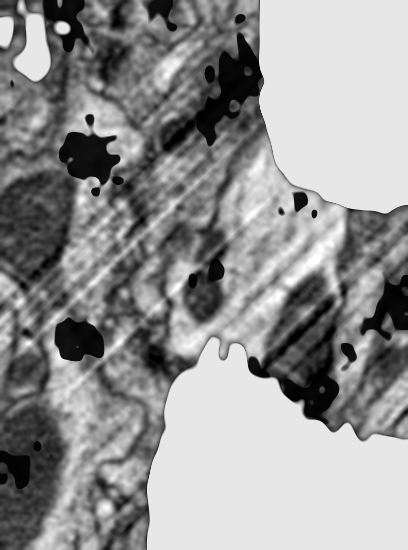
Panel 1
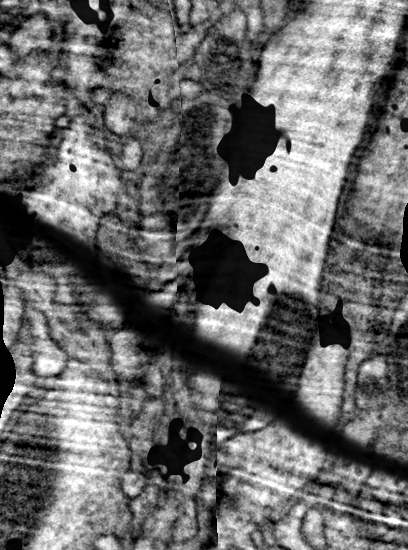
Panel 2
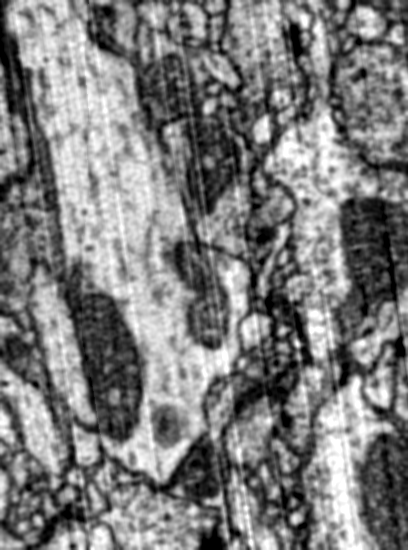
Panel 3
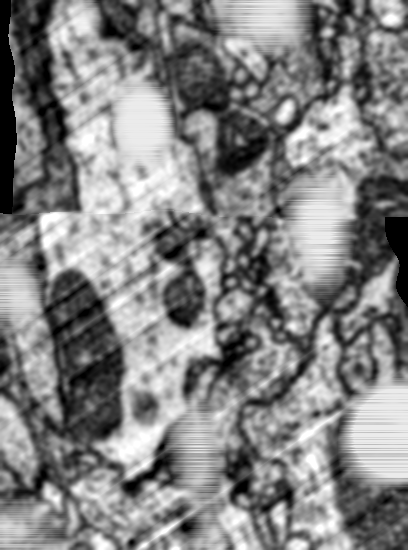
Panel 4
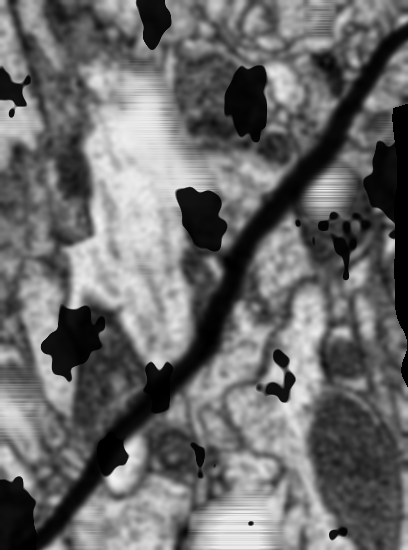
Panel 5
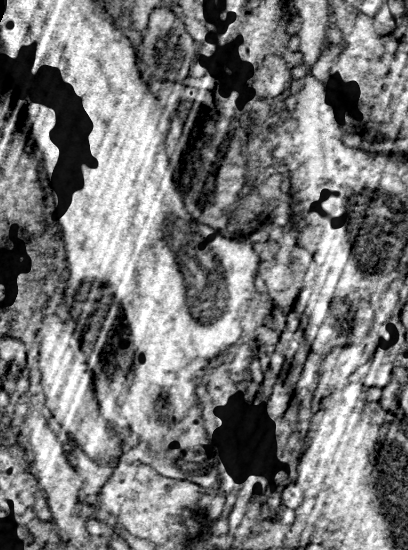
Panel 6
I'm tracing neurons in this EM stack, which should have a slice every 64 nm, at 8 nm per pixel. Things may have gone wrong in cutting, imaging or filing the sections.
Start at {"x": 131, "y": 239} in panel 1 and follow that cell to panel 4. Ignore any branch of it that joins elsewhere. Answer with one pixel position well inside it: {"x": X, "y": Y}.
{"x": 244, "y": 230}

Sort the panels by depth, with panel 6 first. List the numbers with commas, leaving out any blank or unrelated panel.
6, 2, 3, 4, 1, 5

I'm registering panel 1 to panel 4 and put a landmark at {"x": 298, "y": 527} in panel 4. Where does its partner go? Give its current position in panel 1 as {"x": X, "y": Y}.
{"x": 87, "y": 527}

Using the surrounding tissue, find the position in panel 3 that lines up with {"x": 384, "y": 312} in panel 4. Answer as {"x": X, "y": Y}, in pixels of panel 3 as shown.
{"x": 407, "y": 330}

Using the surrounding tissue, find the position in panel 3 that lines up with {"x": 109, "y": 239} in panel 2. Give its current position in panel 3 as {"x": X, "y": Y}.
{"x": 279, "y": 206}

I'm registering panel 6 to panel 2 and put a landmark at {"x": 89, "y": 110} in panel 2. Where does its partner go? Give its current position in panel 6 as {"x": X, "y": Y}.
{"x": 305, "y": 73}

